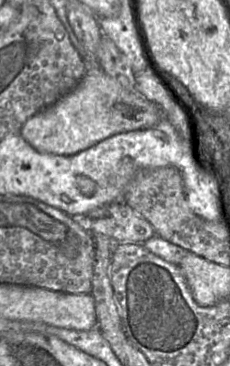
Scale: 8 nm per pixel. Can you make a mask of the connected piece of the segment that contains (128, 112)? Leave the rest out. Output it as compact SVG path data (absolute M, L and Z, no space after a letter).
M89 65L82 80L54 104L30 117L21 127L20 135L34 149L62 156L77 154L115 134L153 128L163 117L162 109L135 89L127 89L107 75L99 65Z

